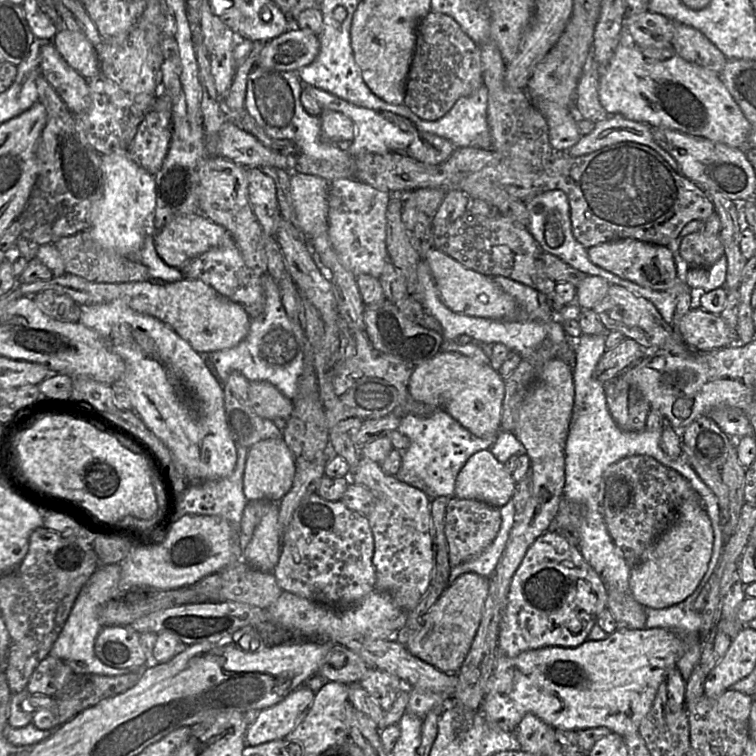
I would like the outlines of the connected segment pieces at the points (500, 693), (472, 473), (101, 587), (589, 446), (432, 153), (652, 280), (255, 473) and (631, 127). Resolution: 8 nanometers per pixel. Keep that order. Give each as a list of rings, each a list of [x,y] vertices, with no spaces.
[[[644,628],[617,629],[604,640],[586,640],[575,648],[557,646],[544,647],[535,650],[524,651],[514,658],[508,658],[498,654],[493,665],[493,670],[484,683],[483,698],[479,712],[482,714],[488,723],[488,726],[492,730],[515,732],[515,729],[522,718],[526,714],[532,713],[554,729],[580,731],[587,728],[606,727],[611,731],[611,733],[618,734],[622,738],[625,738],[628,735],[638,732],[642,720],[652,707],[659,686],[662,682],[666,681],[670,671],[676,668],[677,661],[683,655],[683,653],[684,641],[677,633],[664,628]]]
[[[482,450],[472,455],[459,472],[454,498],[470,499],[501,508],[513,497],[516,483],[490,452]]]
[[[119,564],[100,565],[90,577],[79,593],[69,616],[54,642],[49,655],[62,660],[69,665],[75,674],[97,674],[103,676],[118,676],[130,671],[142,671],[143,669],[117,669],[105,665],[94,652],[96,638],[102,629],[100,611],[115,598],[121,596],[119,580],[121,568]]]
[[[581,334],[578,339],[576,339],[576,362],[573,369],[575,399],[565,448],[565,485],[563,497],[566,500],[580,505],[581,522],[577,530],[580,540],[579,549],[585,560],[593,567],[607,586],[615,587],[621,592],[629,592],[631,568],[626,562],[621,550],[615,545],[609,535],[604,521],[602,507],[599,504],[599,491],[603,473],[609,466],[617,461],[633,455],[646,455],[654,458],[664,466],[676,470],[689,482],[691,487],[700,497],[703,509],[707,512],[713,529],[714,541],[712,556],[718,556],[718,560],[725,541],[721,530],[718,499],[713,491],[696,474],[694,469],[686,462],[683,453],[679,458],[672,459],[667,456],[660,446],[661,431],[644,430],[641,432],[635,432],[624,430],[620,428],[612,418],[607,406],[604,382],[597,380],[594,376],[597,363],[605,350],[605,334]]]
[[[389,111],[381,112],[387,120],[399,126],[405,132],[410,132],[414,135],[414,140],[405,153],[419,162],[429,165],[439,165],[445,162],[456,149],[446,138],[418,130],[415,125],[405,117]]]
[[[625,238],[587,248],[587,254],[592,263],[622,279],[652,290],[672,293],[676,297],[676,310],[672,327],[679,333],[680,320],[691,309],[691,288],[686,282],[684,283],[678,278],[673,254],[667,246],[651,244],[634,238]]]
[[[283,438],[257,442],[249,449],[245,465],[243,492],[247,501],[279,502],[291,489],[295,472],[296,458]]]
[[[614,115],[596,123],[592,132],[582,136],[567,152],[570,156],[578,157],[621,142],[635,142],[648,146],[660,155],[671,168],[680,173],[676,160],[655,142],[649,125],[629,120],[620,115]]]

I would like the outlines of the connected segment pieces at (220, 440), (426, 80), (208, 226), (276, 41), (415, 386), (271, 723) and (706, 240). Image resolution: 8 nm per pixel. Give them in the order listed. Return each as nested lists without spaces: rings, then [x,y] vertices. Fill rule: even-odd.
[[[119,300],[82,306],[79,322],[94,330],[108,347],[122,358],[126,369],[117,383],[121,383],[130,394],[133,411],[167,446],[181,465],[188,485],[228,477],[237,463],[237,445],[225,418],[223,384],[211,372],[205,356],[196,352],[186,340],[162,321],[138,313]]]
[[[430,11],[416,30],[416,44],[406,80],[403,104],[424,120],[444,116],[461,98],[483,84],[480,47],[450,16]]]
[[[182,215],[153,233],[157,254],[169,266],[180,269],[189,260],[218,245],[228,231],[204,215]]]
[[[294,26],[265,42],[256,66],[280,71],[295,71],[310,64],[320,50],[319,36]]]
[[[439,351],[434,357],[417,365],[409,381],[409,393],[414,400],[443,410],[477,437],[497,435],[501,430],[504,379],[490,365],[481,364],[457,352]]]
[[[301,685],[282,701],[258,711],[256,719],[245,734],[246,746],[257,746],[284,739],[308,712],[315,693]]]
[[[703,226],[700,231],[683,237],[679,252],[690,268],[708,269],[724,255],[724,248],[719,235],[707,234]]]

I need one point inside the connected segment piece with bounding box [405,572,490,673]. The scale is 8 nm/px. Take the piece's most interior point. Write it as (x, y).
(447, 631)

